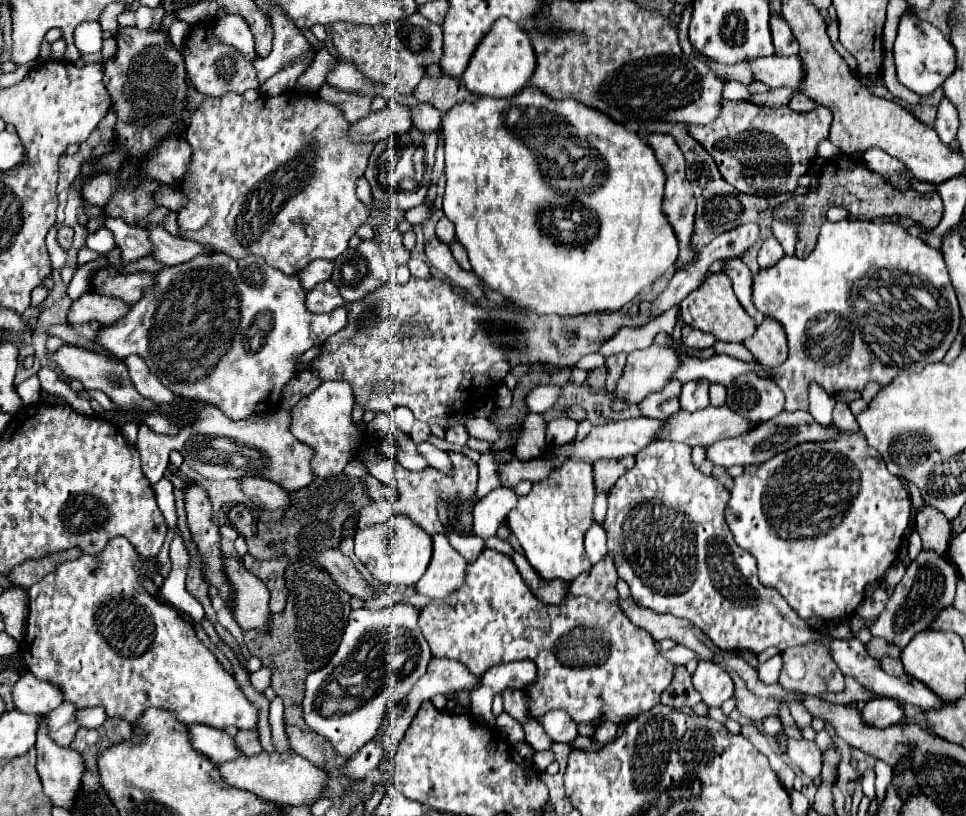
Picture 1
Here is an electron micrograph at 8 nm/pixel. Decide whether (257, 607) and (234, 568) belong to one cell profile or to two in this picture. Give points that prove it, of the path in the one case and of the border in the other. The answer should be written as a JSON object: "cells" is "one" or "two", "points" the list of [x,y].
{"cells":"one","points":[[243,587]]}

